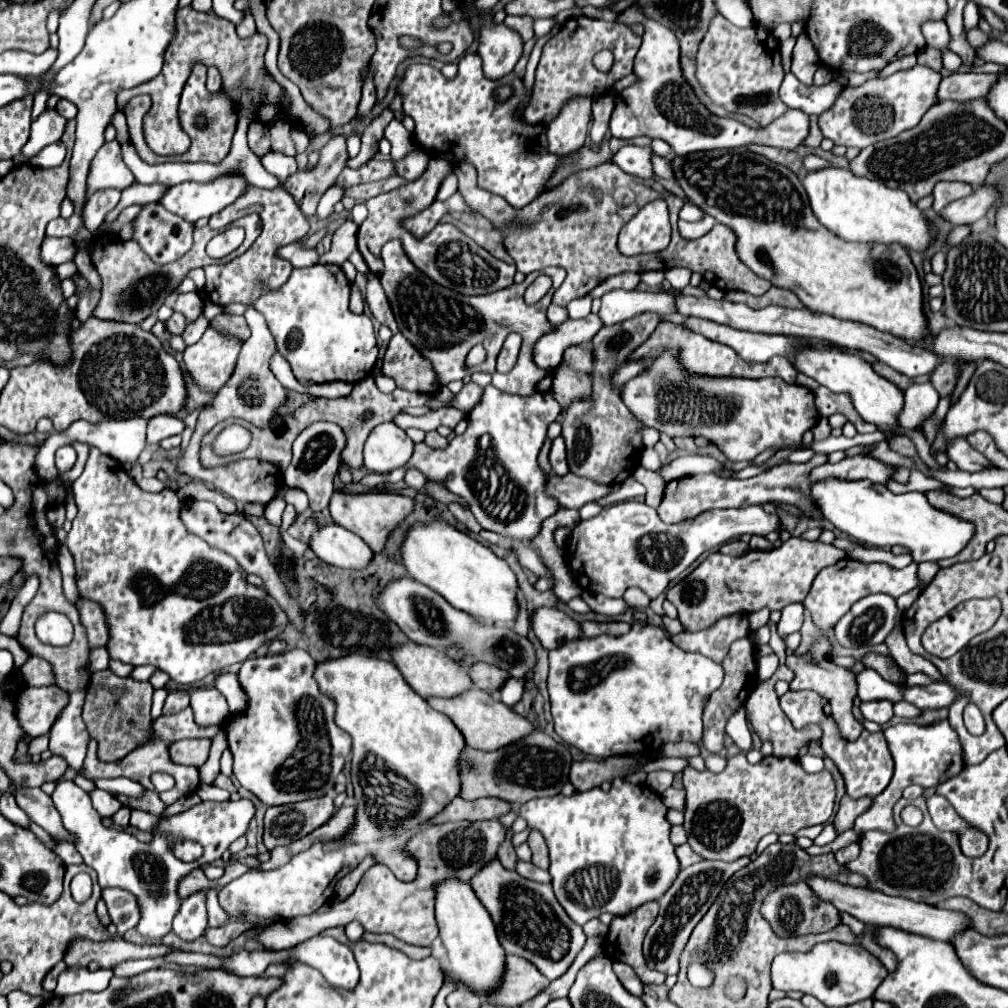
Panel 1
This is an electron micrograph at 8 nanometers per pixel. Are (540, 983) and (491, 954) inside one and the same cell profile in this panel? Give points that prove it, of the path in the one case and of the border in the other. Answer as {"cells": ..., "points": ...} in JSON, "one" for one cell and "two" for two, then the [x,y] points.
{"cells":"two","points":[[482,999],[487,996],[492,996],[494,994],[494,991],[497,991],[498,987],[501,986],[506,972],[506,955]]}

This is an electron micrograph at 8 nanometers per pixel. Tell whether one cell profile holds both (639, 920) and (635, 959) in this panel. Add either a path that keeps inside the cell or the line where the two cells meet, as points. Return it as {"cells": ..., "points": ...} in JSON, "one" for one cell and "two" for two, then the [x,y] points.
{"cells":"one","points":[[635,940]]}

